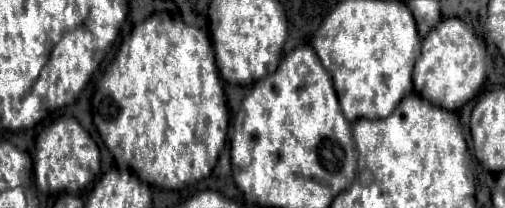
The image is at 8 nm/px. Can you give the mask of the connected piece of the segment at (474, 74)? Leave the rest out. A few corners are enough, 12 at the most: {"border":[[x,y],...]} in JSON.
{"border":[[460,18],[422,40],[414,92],[458,110],[486,80],[484,42]]}

